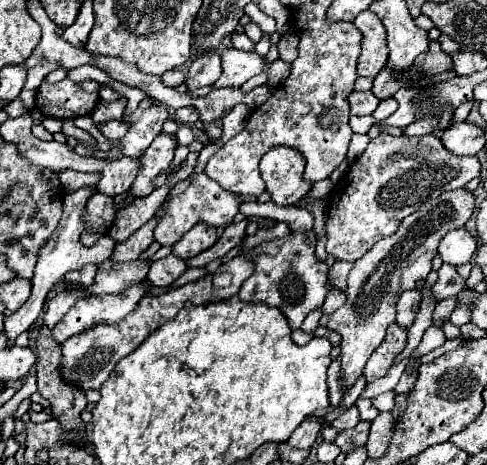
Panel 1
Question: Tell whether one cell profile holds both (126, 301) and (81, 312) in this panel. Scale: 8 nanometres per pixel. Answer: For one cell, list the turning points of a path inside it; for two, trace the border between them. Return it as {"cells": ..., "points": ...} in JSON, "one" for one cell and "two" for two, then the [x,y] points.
{"cells":"one","points":[[105,315]]}

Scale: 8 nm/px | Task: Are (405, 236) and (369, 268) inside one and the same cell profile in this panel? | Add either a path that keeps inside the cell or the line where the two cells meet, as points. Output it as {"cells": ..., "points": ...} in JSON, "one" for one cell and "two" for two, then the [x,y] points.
{"cells":"one","points":[[378,249]]}

